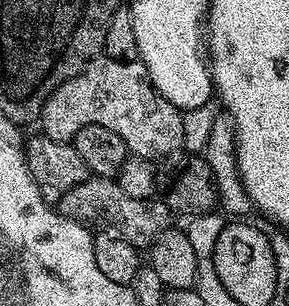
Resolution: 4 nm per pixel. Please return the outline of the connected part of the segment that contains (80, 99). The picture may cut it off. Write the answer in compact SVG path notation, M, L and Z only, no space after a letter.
M100 53L85 57L85 61L81 61L81 65L73 69L73 73L61 77L61 81L57 81L57 85L53 85L49 93L45 93L45 101L41 101L37 126L45 129L49 137L71 139L84 123L100 123L106 129L117 133L117 136L123 139L128 151L159 153L162 152L159 151L162 147L167 147L174 139L176 142L180 138L180 116L180 112L176 111L173 105L169 105L169 101L165 101L161 93L157 93L157 89L149 81L149 73L145 73L140 63L113 61Z

